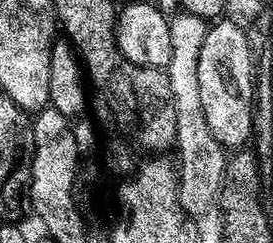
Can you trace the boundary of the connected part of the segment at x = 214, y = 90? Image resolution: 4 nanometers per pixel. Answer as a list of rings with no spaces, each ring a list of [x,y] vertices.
[[[215,21],[207,27],[198,58],[197,86],[201,89],[201,106],[205,108],[209,131],[224,149],[242,148],[246,144],[243,142],[253,135],[257,73],[251,62],[251,46],[244,28],[230,21]]]

